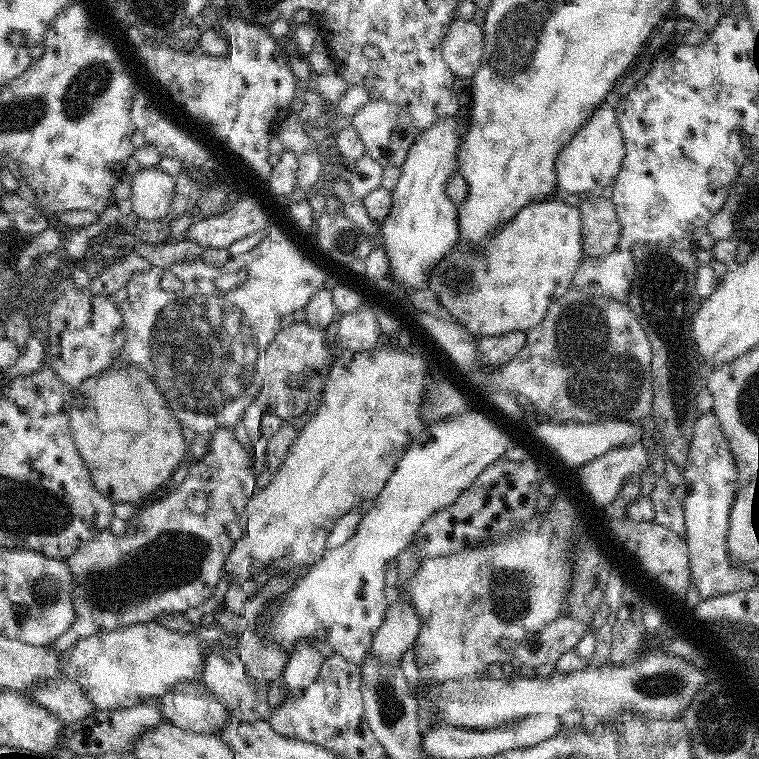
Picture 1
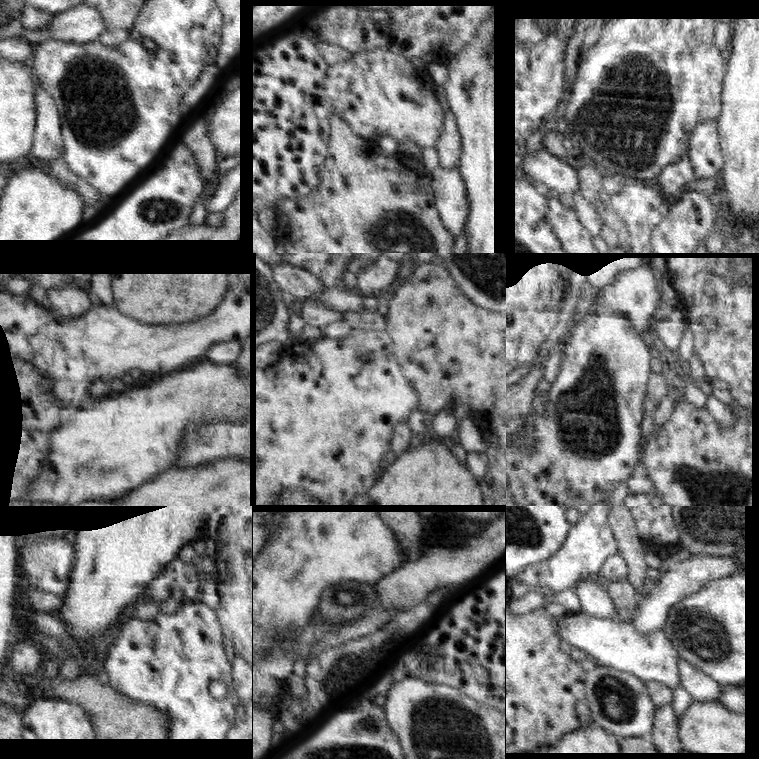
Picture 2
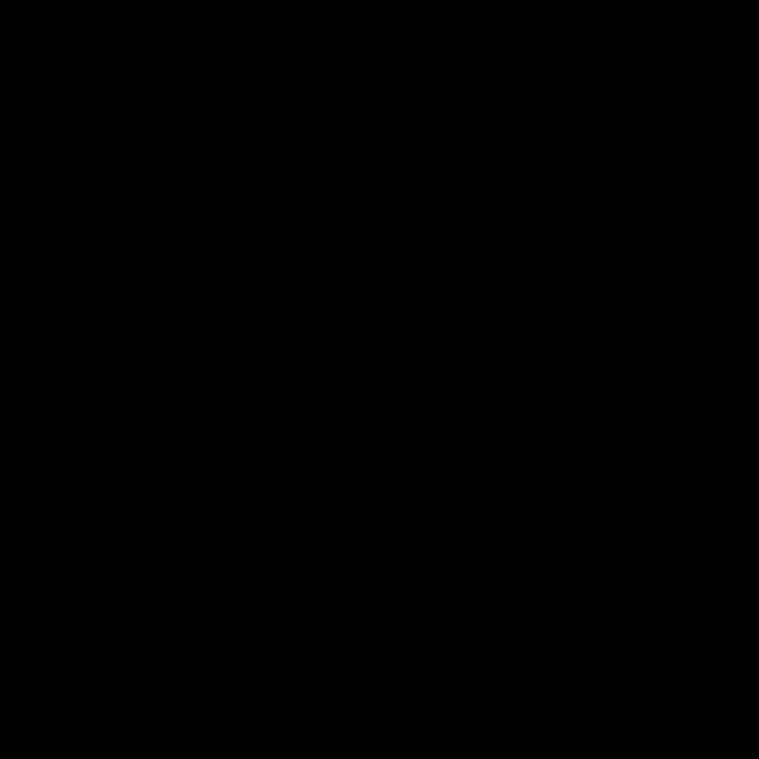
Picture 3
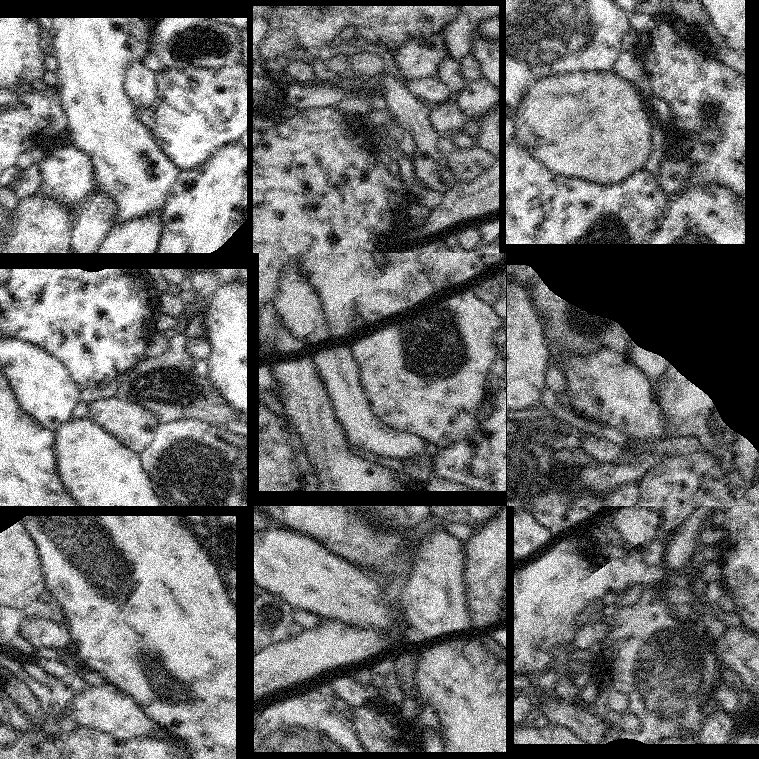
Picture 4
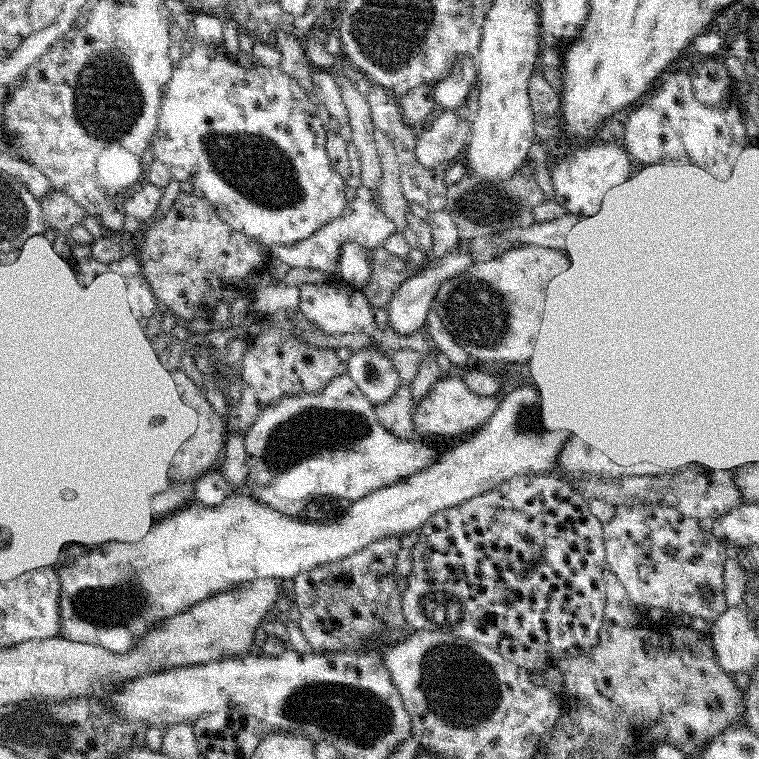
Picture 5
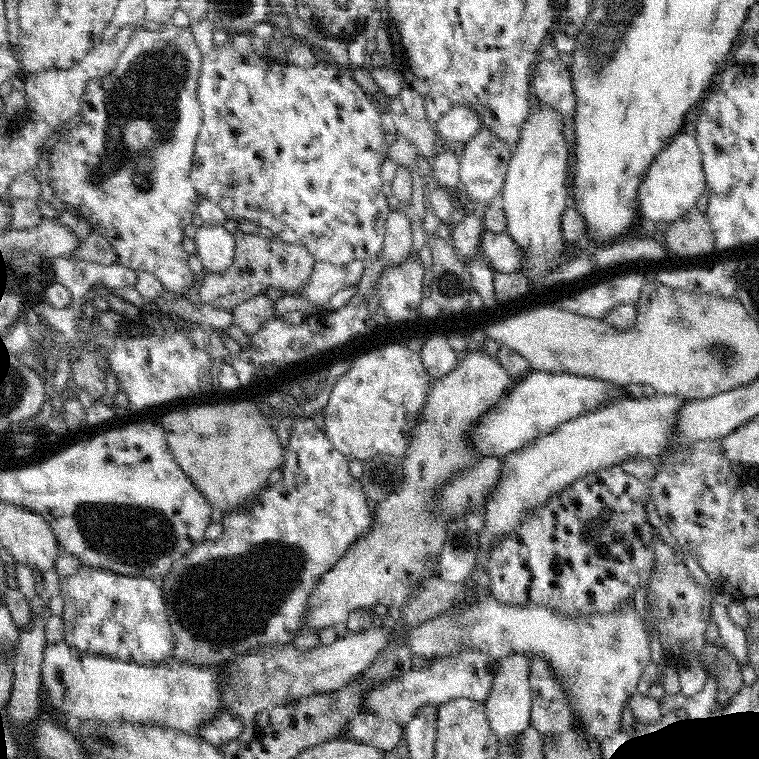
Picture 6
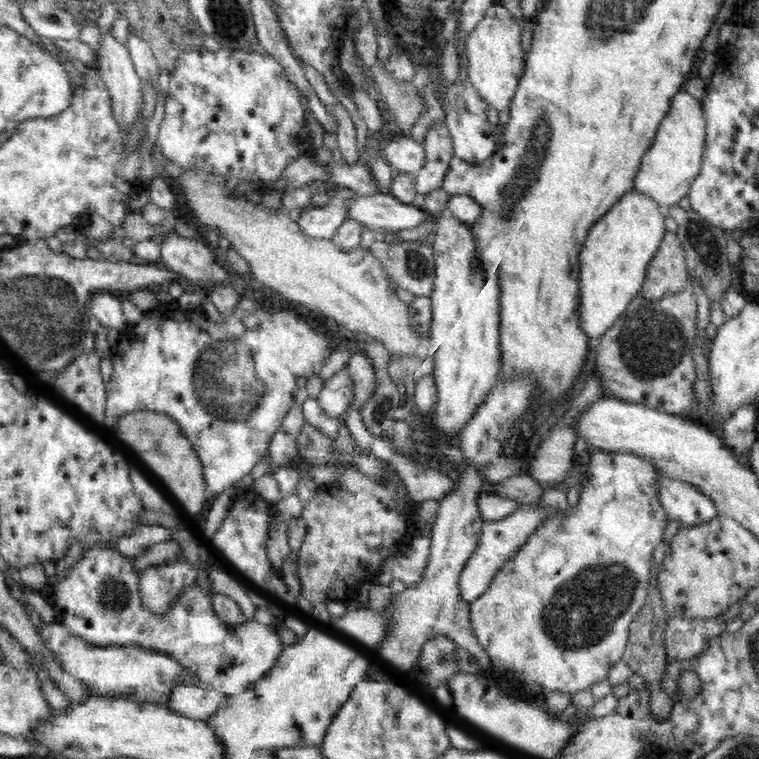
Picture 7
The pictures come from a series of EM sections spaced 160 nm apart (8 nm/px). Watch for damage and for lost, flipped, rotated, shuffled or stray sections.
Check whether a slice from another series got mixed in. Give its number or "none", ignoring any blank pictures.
none

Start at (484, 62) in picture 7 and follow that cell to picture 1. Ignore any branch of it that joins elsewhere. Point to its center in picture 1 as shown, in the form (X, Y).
(463, 49)

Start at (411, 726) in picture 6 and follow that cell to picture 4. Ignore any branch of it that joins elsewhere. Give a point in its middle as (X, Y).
(140, 82)

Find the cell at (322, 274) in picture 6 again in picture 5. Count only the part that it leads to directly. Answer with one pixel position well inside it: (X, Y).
(362, 223)

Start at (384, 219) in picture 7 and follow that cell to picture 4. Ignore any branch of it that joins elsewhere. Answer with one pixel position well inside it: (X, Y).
(476, 99)

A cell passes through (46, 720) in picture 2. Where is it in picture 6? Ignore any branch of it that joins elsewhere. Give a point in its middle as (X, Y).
(676, 179)

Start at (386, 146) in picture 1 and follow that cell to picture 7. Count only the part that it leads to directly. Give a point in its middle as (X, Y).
(404, 154)

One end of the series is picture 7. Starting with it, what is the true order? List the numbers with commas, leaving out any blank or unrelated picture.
7, 4, 1, 6, 5, 2

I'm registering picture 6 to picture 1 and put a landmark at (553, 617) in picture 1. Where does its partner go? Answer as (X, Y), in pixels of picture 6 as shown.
(658, 646)

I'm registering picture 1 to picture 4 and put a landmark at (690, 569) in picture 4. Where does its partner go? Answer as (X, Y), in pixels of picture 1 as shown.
(105, 258)

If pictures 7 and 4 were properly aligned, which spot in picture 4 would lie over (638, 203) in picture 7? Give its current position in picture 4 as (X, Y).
(65, 423)

